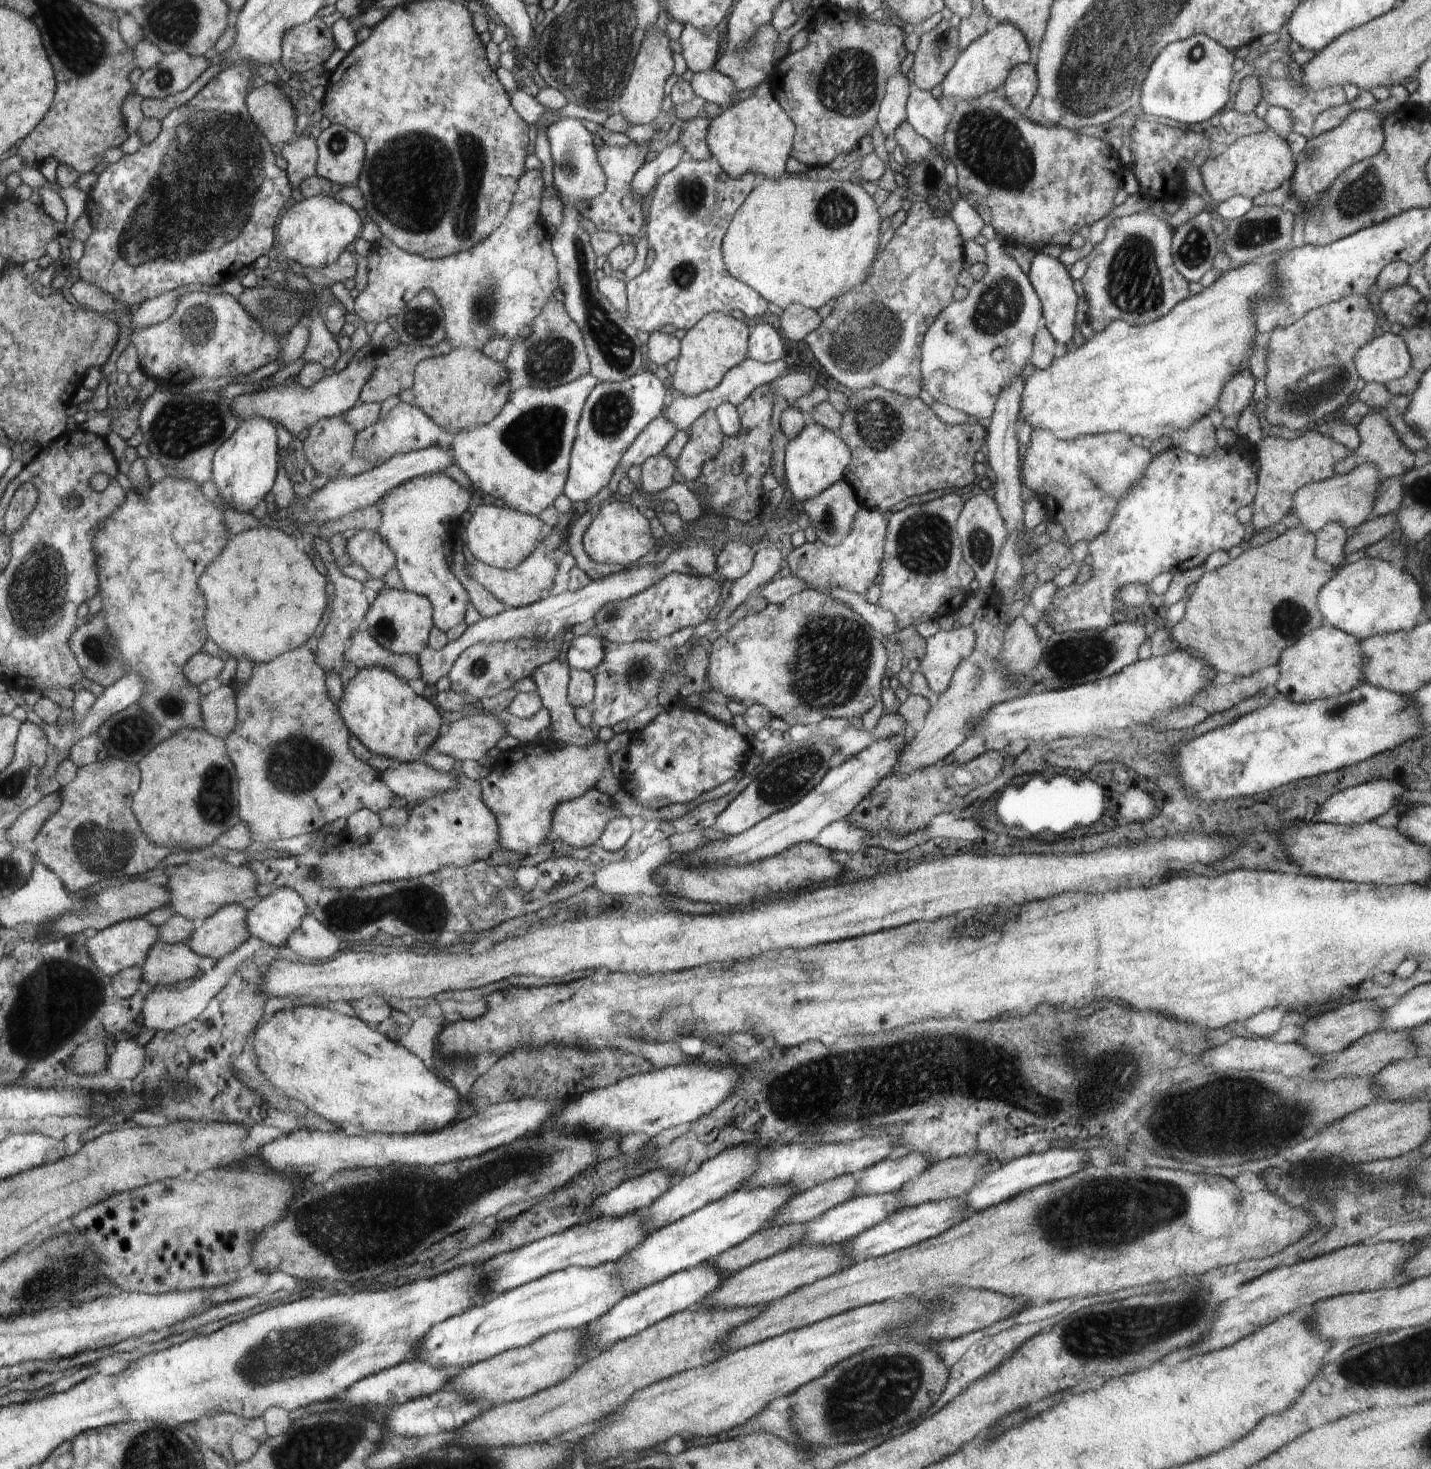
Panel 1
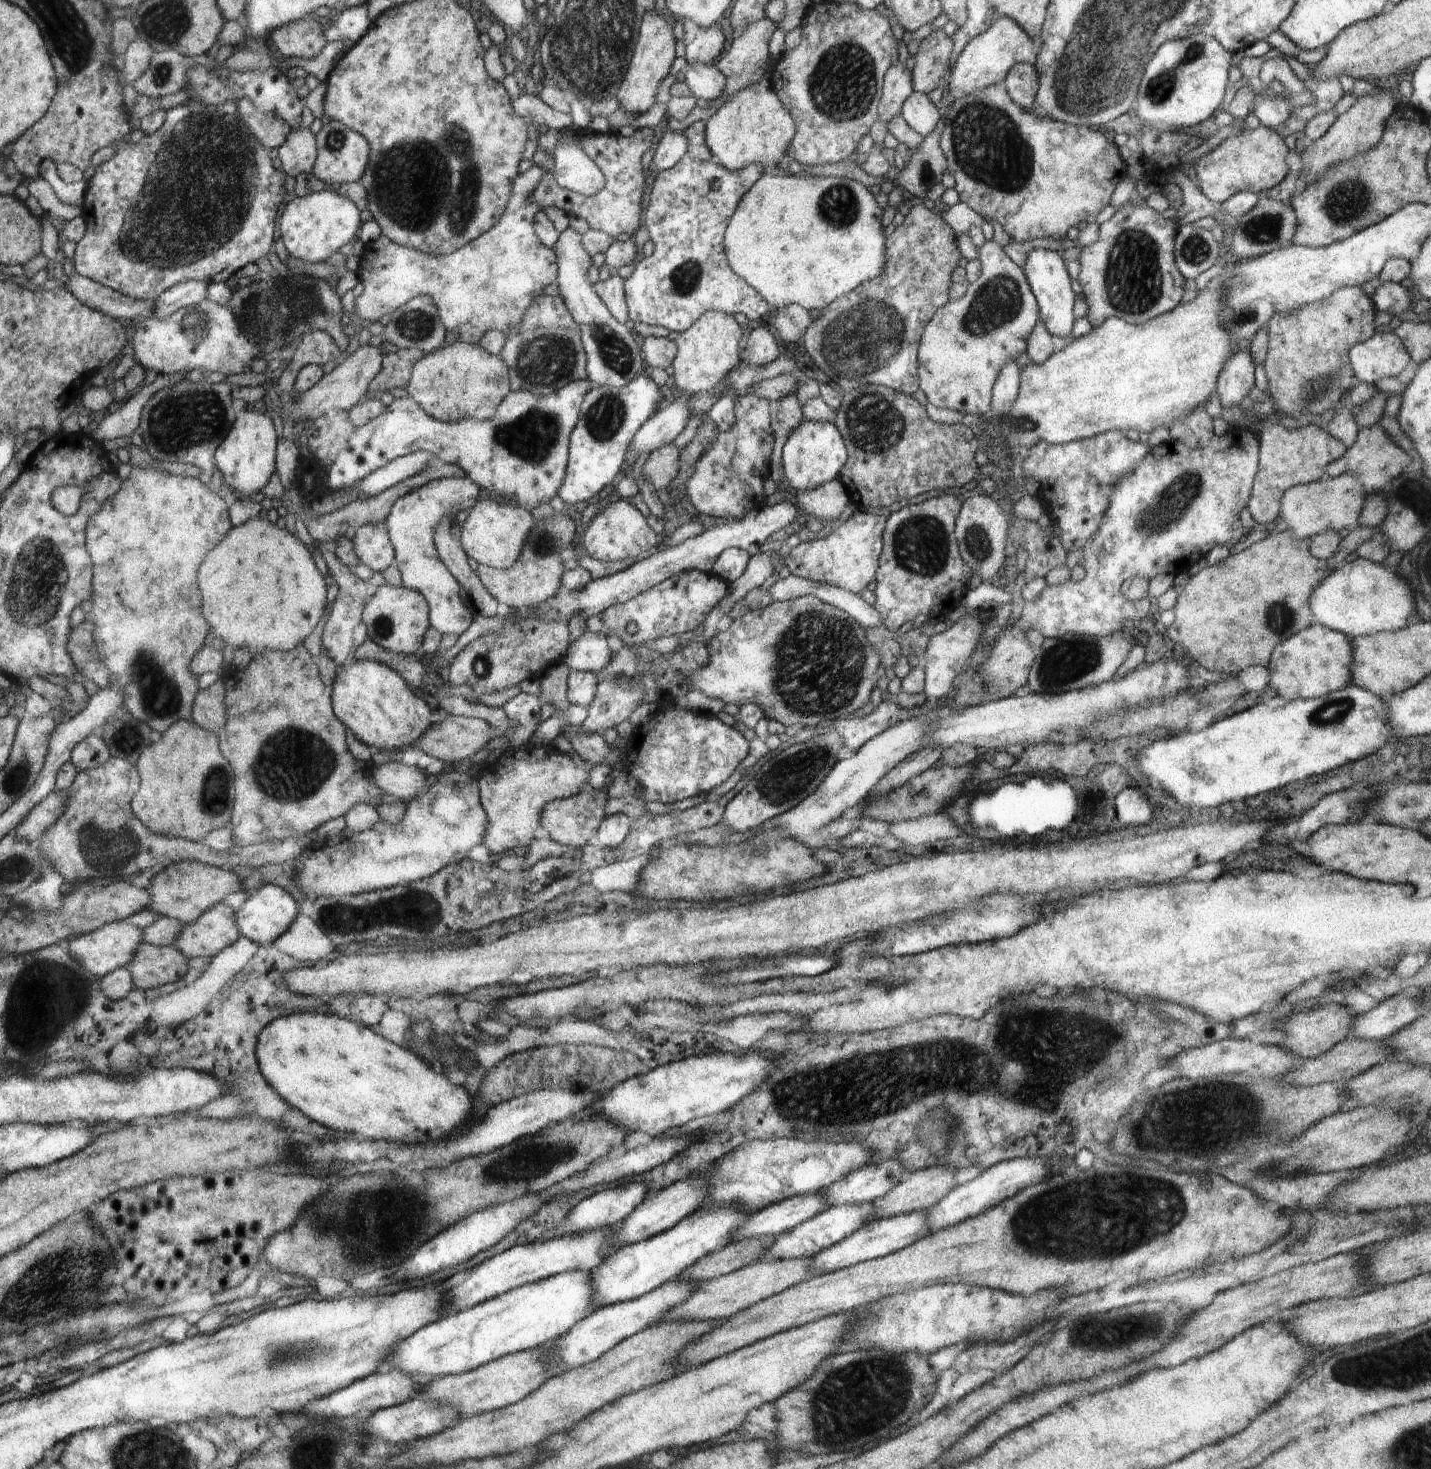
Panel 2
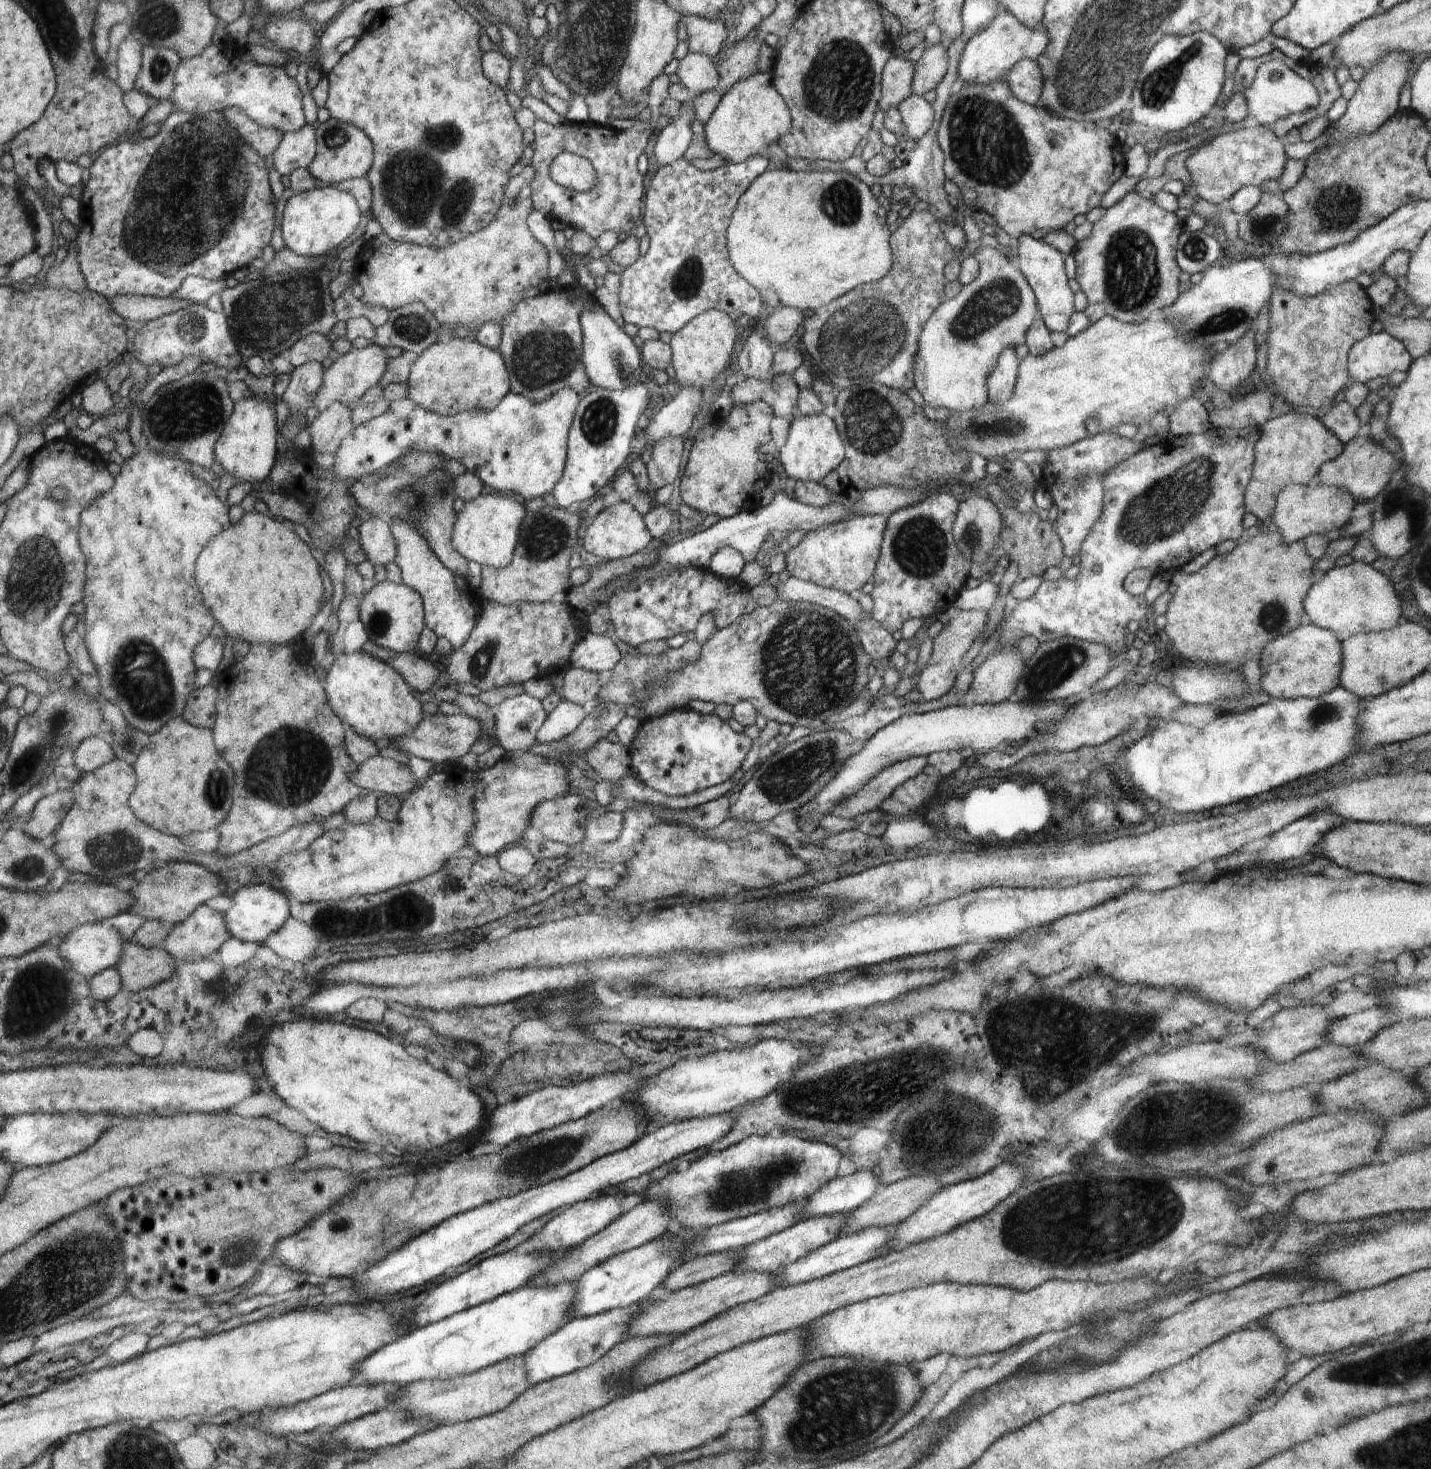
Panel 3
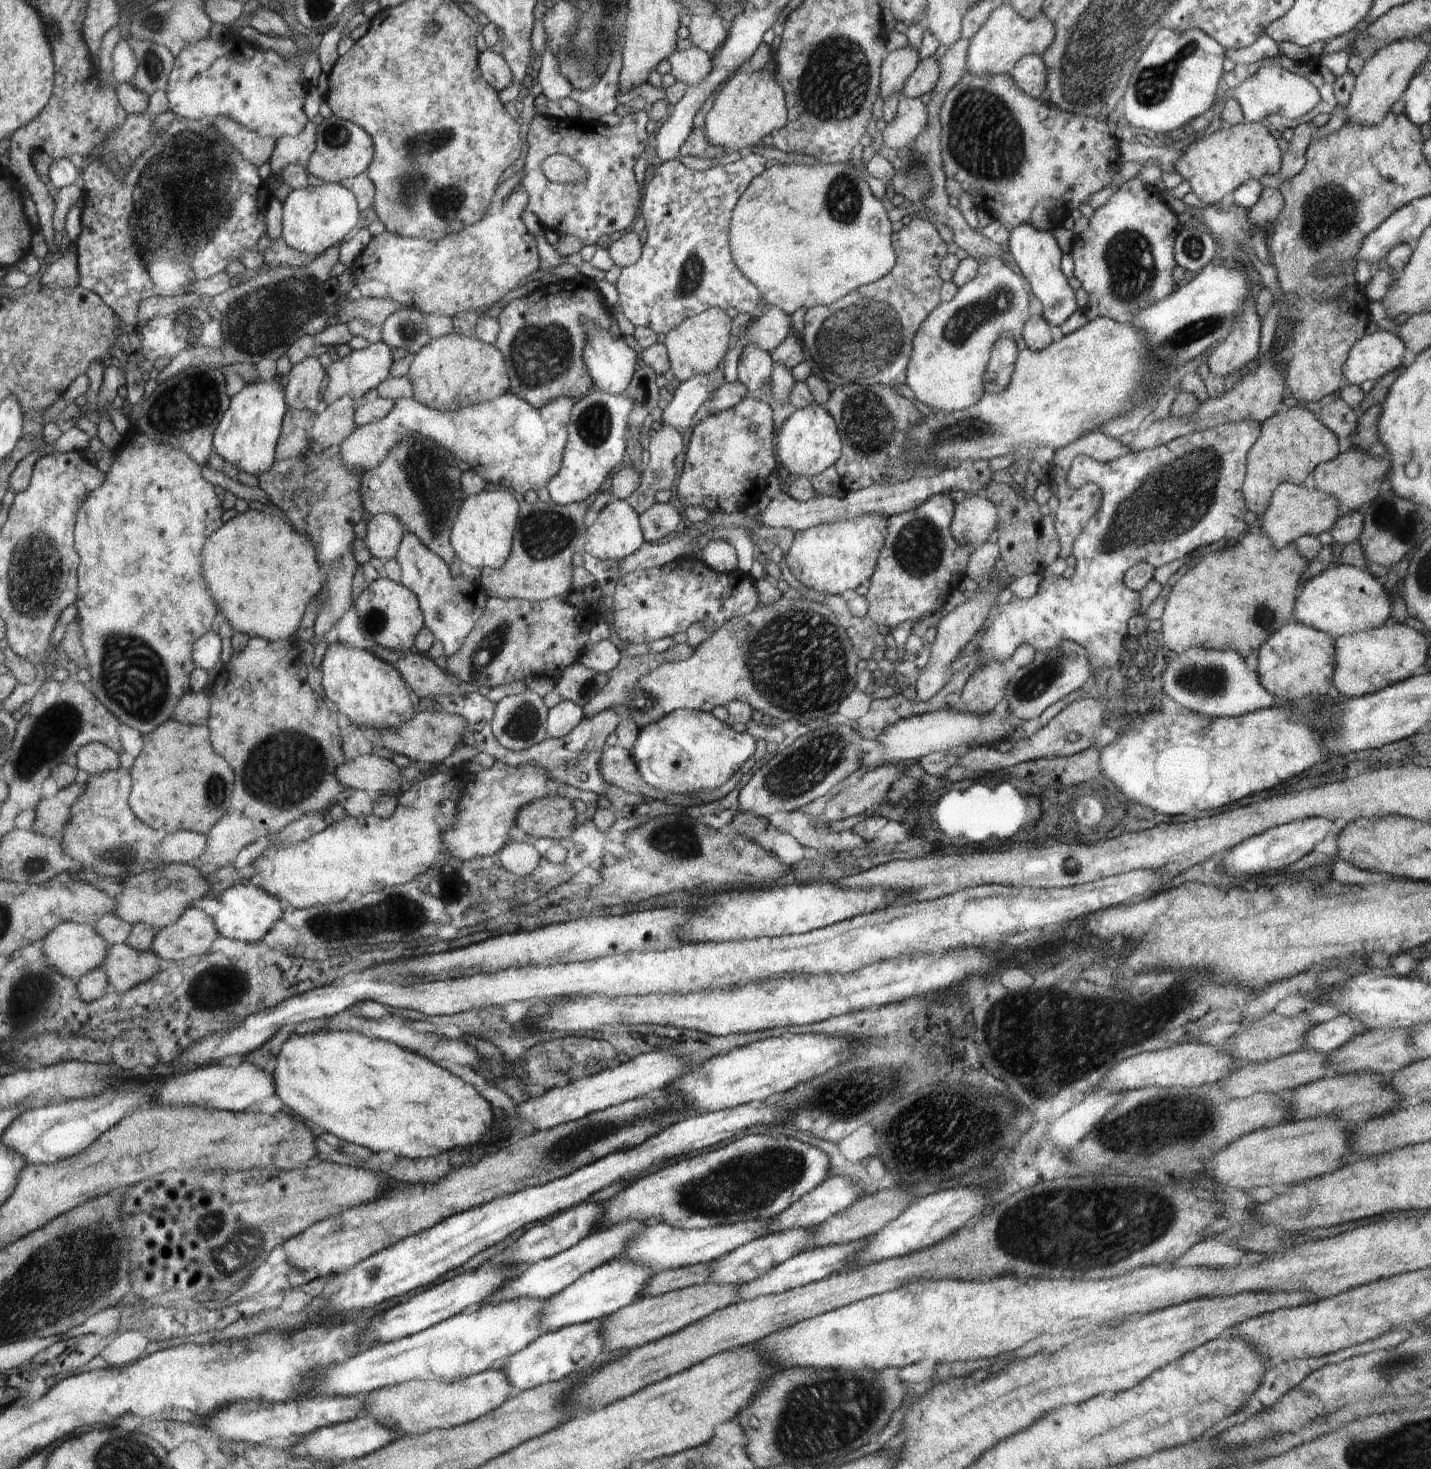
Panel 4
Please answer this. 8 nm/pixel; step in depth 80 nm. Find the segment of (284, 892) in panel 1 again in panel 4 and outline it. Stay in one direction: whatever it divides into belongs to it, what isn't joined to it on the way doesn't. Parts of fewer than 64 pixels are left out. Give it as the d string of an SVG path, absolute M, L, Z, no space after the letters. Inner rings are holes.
M252 882L232 885L222 893L218 901L222 902L222 908L213 916L213 919L218 925L220 936L246 941L248 944L262 941L276 920L283 916L286 907L275 896L269 895L262 887Z

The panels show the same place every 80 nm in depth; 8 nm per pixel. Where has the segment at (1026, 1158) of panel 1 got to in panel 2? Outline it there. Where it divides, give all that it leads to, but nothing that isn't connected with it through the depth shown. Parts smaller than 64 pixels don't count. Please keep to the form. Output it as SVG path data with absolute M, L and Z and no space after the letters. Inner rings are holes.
M1018 1157L988 1167L971 1182L953 1188L938 1204L927 1210L927 1223L931 1232L959 1223L968 1217L983 1215L988 1209L998 1206L1000 1202L1014 1196L1028 1185L1039 1183L1050 1172L1052 1166L1048 1157Z

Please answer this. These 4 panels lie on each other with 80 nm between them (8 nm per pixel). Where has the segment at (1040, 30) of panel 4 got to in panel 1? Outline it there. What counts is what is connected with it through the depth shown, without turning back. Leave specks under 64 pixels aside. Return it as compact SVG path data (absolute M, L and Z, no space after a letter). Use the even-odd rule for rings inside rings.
M999 22L996 28L984 33L960 52L954 66L940 84L942 89L940 100L957 98L960 102L980 99L1007 82L1006 78L1009 78L1012 68L1017 64L1028 63L1029 54L1030 45L1023 32L1020 32L1020 29L1012 23Z

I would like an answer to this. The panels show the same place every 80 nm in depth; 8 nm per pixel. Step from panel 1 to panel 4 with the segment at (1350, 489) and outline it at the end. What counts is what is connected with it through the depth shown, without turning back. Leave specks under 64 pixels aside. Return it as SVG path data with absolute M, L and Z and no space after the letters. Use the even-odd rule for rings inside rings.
M1280 483L1270 499L1270 504L1263 514L1263 527L1277 549L1287 547L1304 535L1317 536L1330 531L1337 518L1343 514L1339 500L1332 495L1316 489L1307 489L1294 483Z

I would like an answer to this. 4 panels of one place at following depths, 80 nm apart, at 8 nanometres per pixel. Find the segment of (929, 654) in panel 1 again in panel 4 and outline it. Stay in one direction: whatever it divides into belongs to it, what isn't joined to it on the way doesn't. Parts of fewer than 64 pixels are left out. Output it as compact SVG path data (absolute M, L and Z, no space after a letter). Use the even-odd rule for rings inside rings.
M979 588L974 594L966 593L965 597L967 599L964 603L952 609L952 612L946 613L946 616L938 623L936 638L931 644L930 657L914 684L918 701L930 700L948 682L948 676L954 674L954 672L950 672L954 658L976 636L976 632L984 626L986 618L989 618L988 614L990 614L990 604L994 600L994 592L988 592L988 590L984 592Z

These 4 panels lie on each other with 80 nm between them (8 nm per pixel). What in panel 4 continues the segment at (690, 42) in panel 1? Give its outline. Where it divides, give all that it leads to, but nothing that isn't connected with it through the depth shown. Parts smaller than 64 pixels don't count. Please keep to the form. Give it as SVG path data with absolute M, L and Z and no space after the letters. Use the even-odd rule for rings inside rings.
M695 13L691 16L689 39L693 45L700 50L707 52L710 56L718 53L722 44L726 43L726 32L720 26L720 20L712 16L704 16L702 13Z

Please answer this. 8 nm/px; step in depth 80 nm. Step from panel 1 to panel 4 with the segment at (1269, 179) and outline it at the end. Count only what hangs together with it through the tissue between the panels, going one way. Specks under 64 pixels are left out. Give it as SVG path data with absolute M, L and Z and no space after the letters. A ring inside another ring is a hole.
M1242 122L1229 129L1222 128L1214 134L1198 139L1184 148L1183 155L1176 162L1176 170L1183 180L1188 180L1191 192L1194 192L1204 205L1218 205L1228 199L1242 183L1248 179L1260 180L1264 175L1275 175L1280 172L1282 151L1278 148L1276 139L1270 134L1265 123Z

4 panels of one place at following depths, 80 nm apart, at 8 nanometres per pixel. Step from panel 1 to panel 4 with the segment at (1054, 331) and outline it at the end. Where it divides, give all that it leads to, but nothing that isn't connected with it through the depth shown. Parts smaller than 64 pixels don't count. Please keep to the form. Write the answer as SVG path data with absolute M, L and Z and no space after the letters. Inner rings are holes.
M1021 224L1009 231L1008 248L1016 264L1019 265L1024 278L1030 282L1035 295L1036 308L1040 314L1054 326L1062 326L1068 317L1079 307L1074 297L1075 290L1070 287L1067 278L1061 271L1061 256L1063 255L1054 236L1049 231L1040 231L1035 226Z

